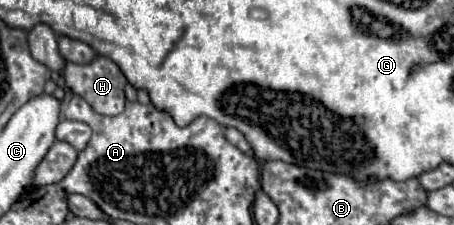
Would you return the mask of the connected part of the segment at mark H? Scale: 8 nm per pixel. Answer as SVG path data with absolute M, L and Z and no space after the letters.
M97 57L89 65L67 63L65 85L81 95L97 113L119 115L125 107L125 85L127 79L121 69L107 57Z

